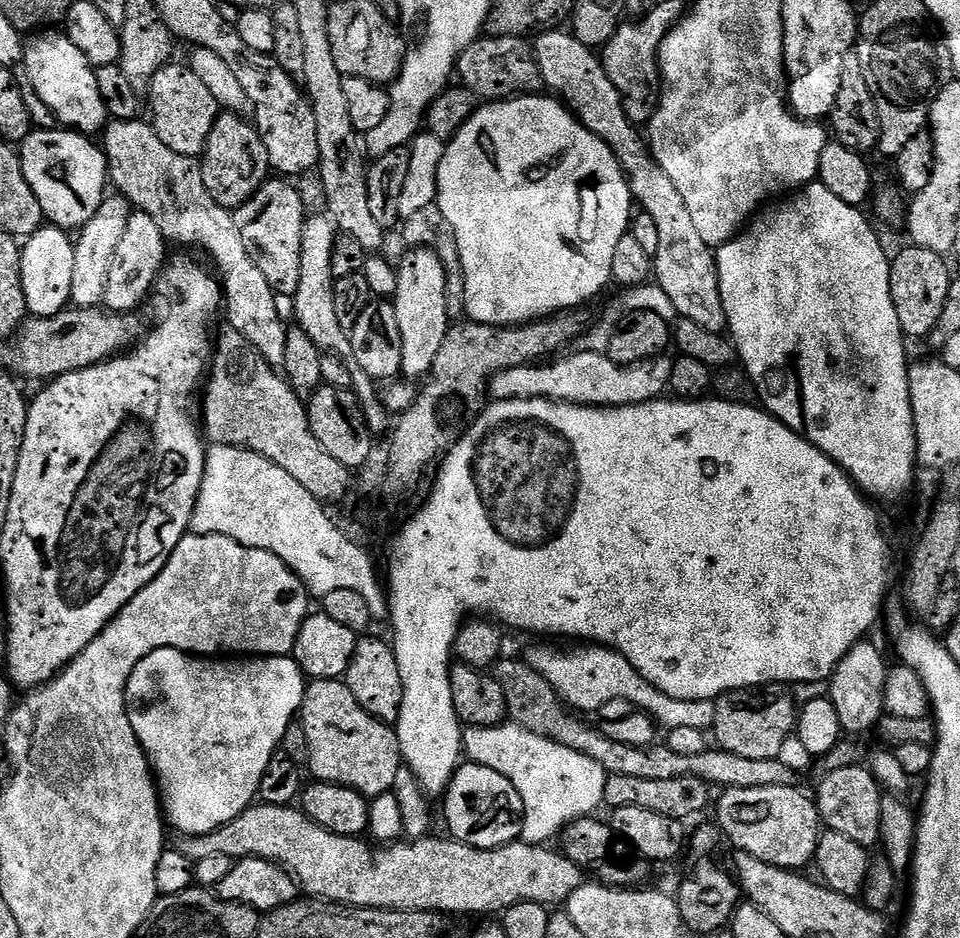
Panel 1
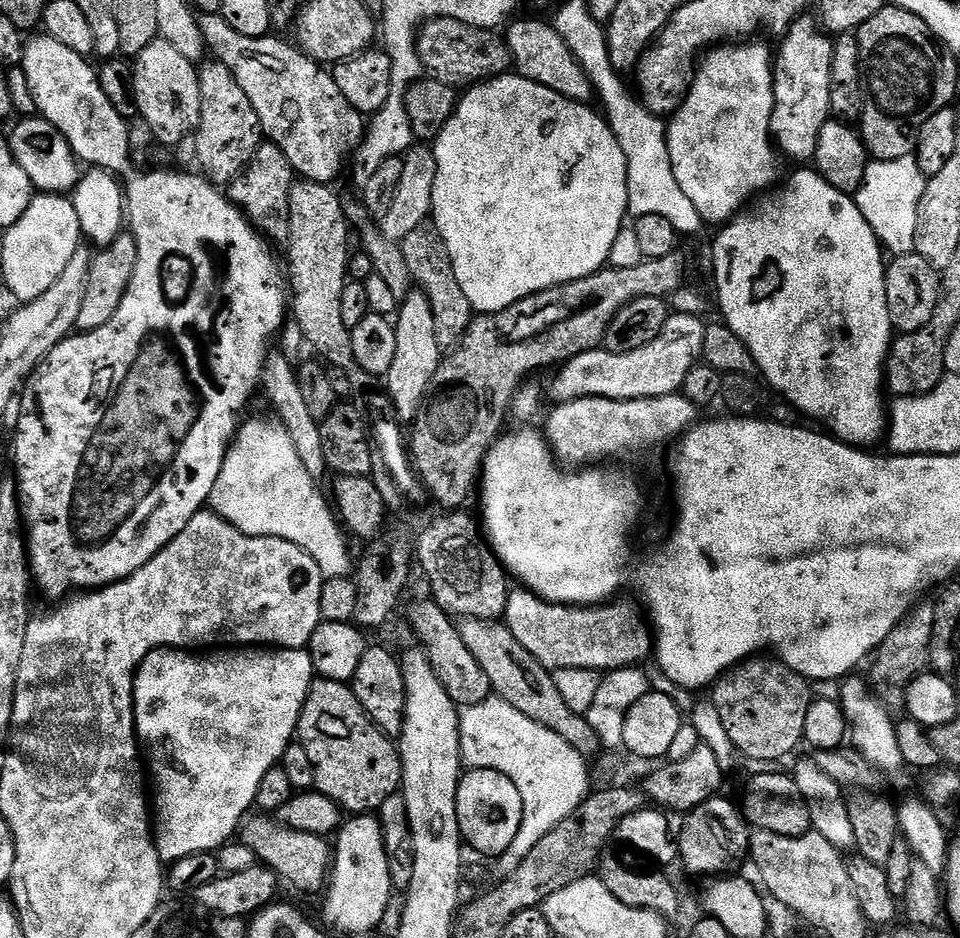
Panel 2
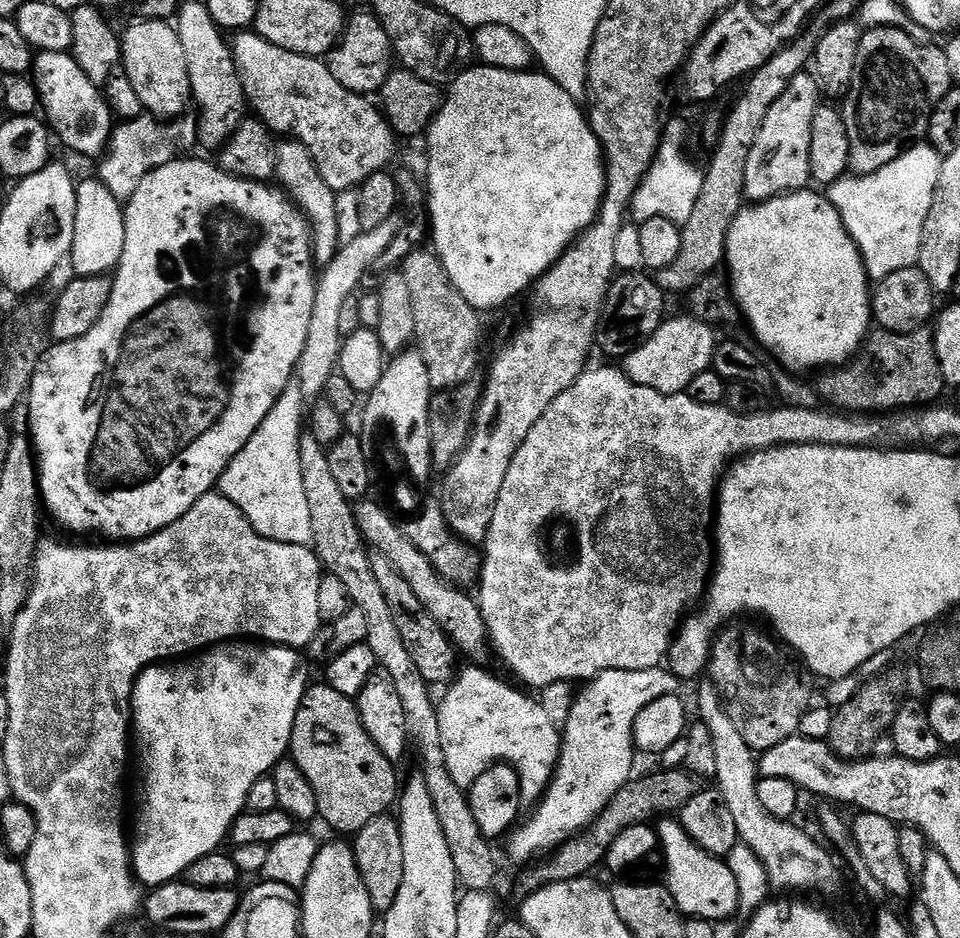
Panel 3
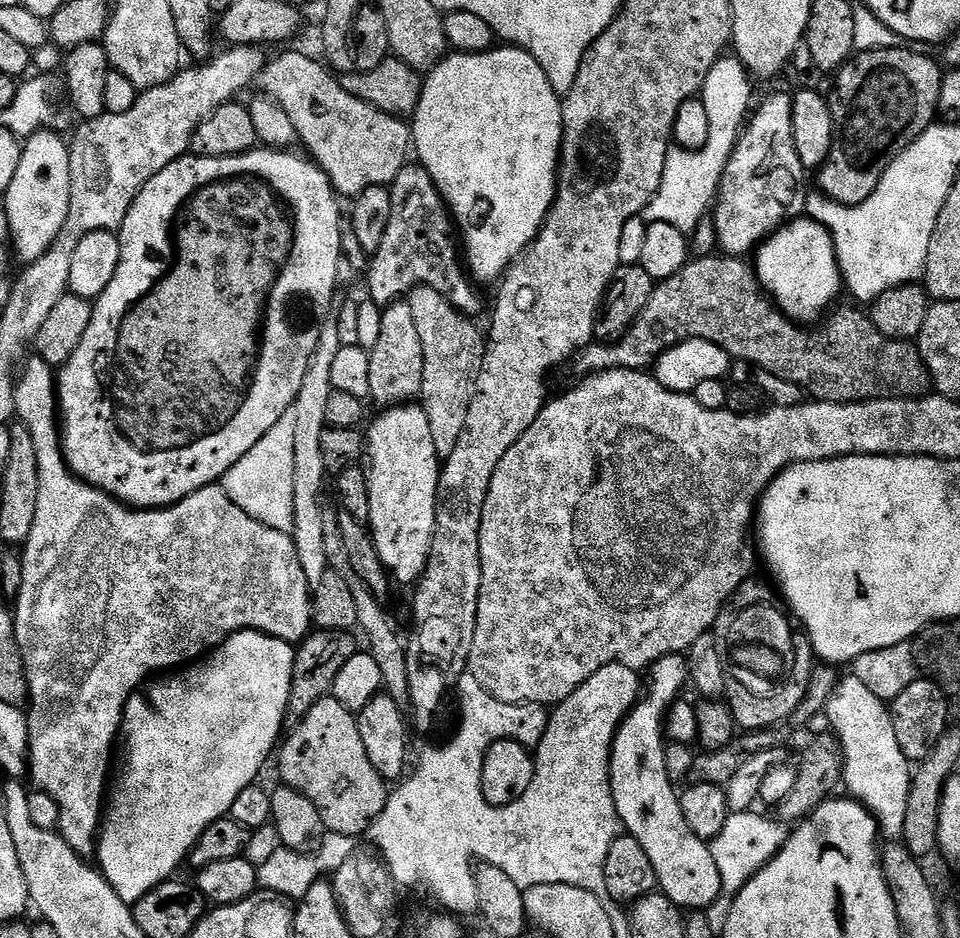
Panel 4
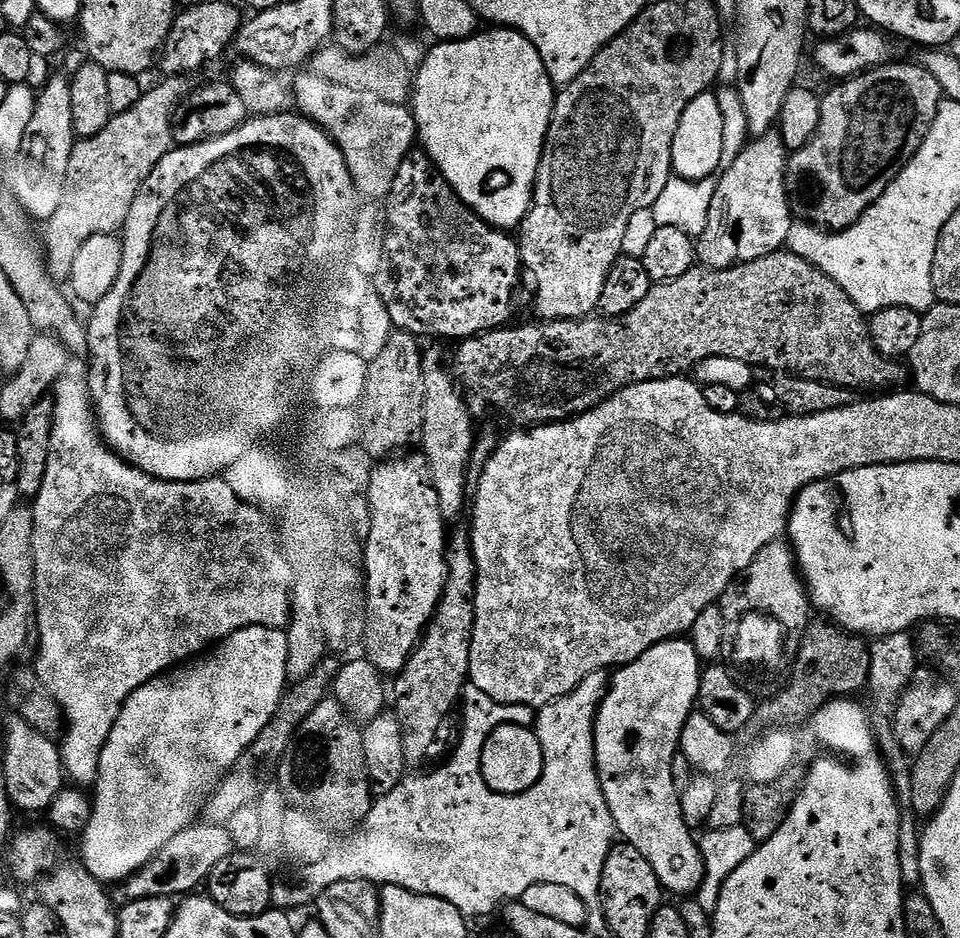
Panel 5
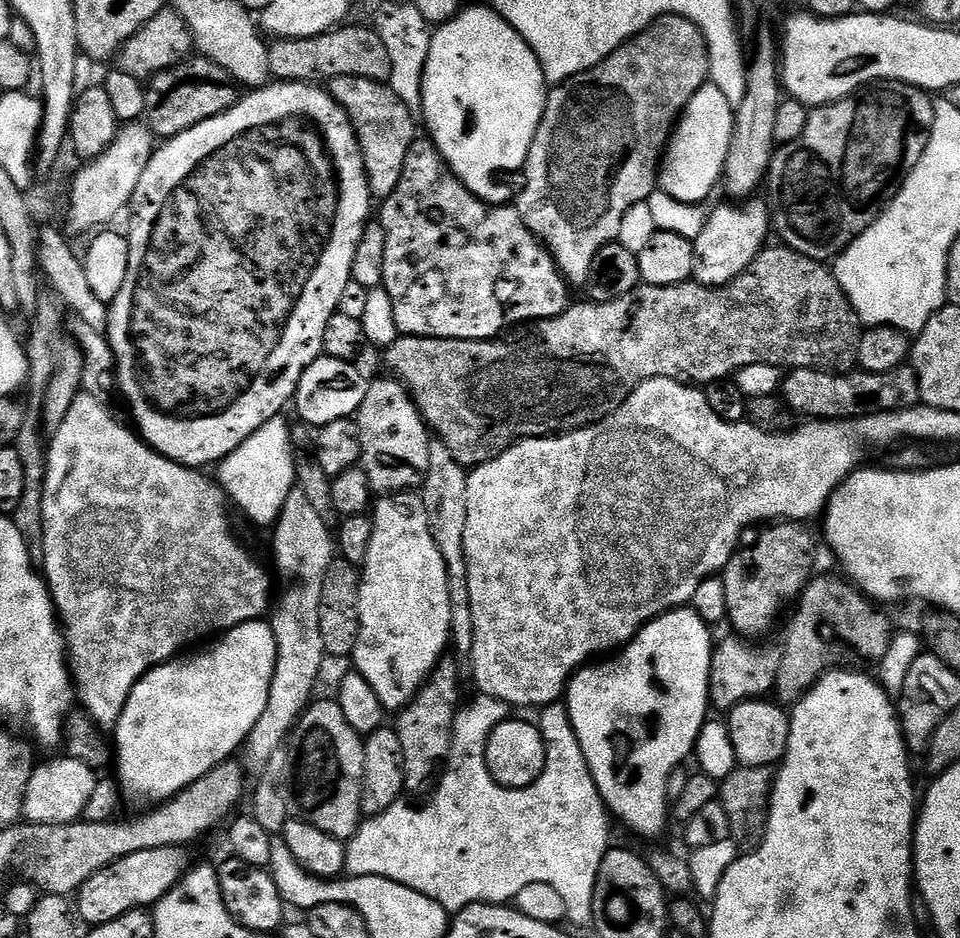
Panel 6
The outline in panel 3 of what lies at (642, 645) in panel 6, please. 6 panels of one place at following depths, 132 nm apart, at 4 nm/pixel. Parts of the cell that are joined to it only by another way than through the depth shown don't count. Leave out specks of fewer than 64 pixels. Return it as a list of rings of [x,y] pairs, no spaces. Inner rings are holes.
[[[676,818],[659,821],[658,844],[662,852],[664,848],[664,864],[668,867],[666,886],[685,917],[719,922],[733,919],[739,913],[738,881],[730,874],[727,859],[709,856],[706,850],[692,843],[690,834],[686,834]]]

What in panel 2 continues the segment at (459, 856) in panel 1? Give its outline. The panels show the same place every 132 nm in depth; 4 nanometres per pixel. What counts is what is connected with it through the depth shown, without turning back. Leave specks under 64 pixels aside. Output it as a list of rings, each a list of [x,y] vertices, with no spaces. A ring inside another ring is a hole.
[[[256,814],[243,821],[238,832],[239,843],[254,852],[263,867],[272,869],[281,881],[300,892],[316,892],[325,887],[332,863],[332,848],[323,836],[290,830],[268,814]]]

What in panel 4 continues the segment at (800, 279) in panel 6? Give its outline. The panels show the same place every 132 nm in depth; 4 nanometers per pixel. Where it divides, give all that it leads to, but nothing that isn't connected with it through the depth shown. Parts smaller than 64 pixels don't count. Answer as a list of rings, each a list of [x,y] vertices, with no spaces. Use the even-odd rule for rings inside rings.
[[[723,254],[692,258],[689,259],[682,270],[678,270],[678,274],[674,274],[674,278],[666,278],[657,283],[655,290],[650,294],[650,302],[646,302],[646,310],[642,310],[642,314],[634,322],[634,326],[630,326],[630,330],[621,340],[617,340],[615,344],[601,344],[599,342],[589,344],[575,357],[574,365],[576,364],[581,377],[594,376],[597,372],[606,372],[610,368],[648,370],[655,365],[656,360],[665,350],[673,348],[675,344],[680,344],[684,340],[705,340],[706,342],[714,342],[718,346],[722,346],[722,350],[726,350],[733,361],[744,360],[747,364],[766,370],[786,382],[794,382],[794,386],[802,389],[813,401],[822,404],[861,404],[867,400],[918,400],[920,397],[927,396],[933,391],[930,370],[926,366],[922,354],[909,341],[887,340],[878,330],[878,326],[874,326],[872,317],[867,311],[859,312],[856,308],[839,308],[837,307],[831,313],[831,316],[833,316],[829,324],[821,323],[819,326],[801,326],[797,321],[791,320],[789,316],[785,316],[776,307],[775,303],[765,295],[761,289],[760,280],[756,277],[755,267],[747,259]]]

